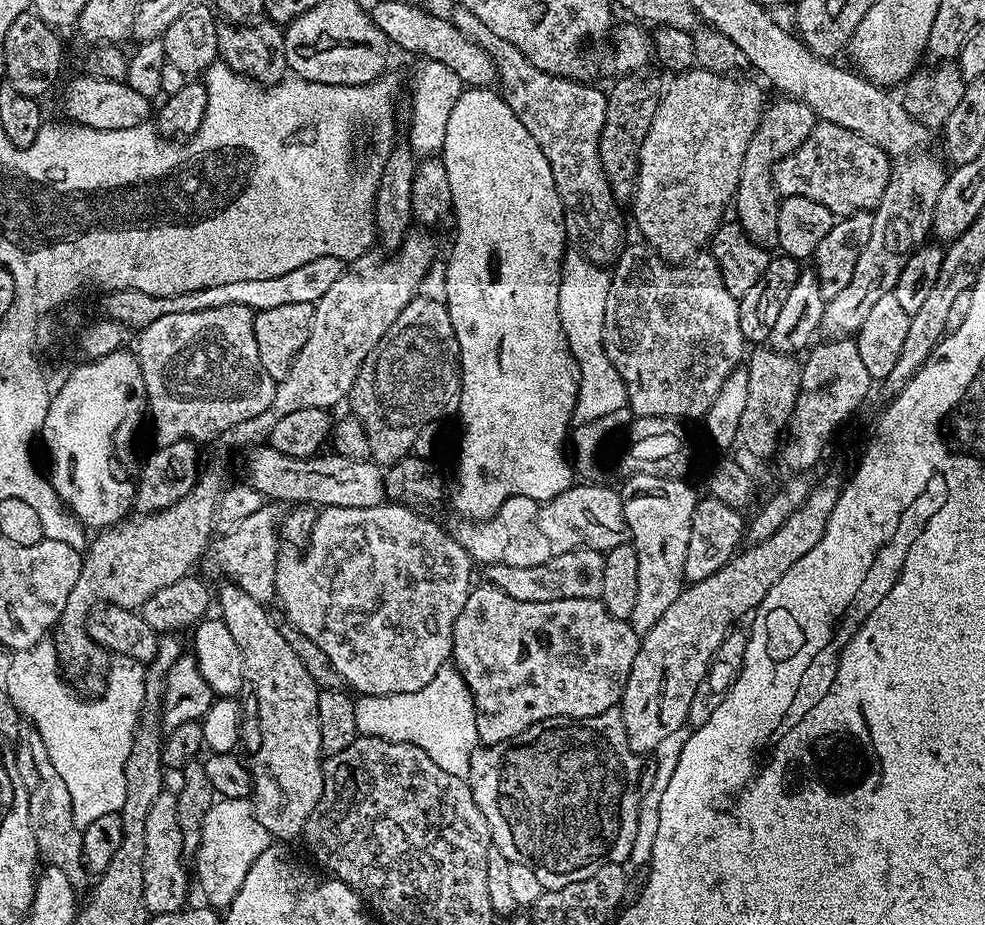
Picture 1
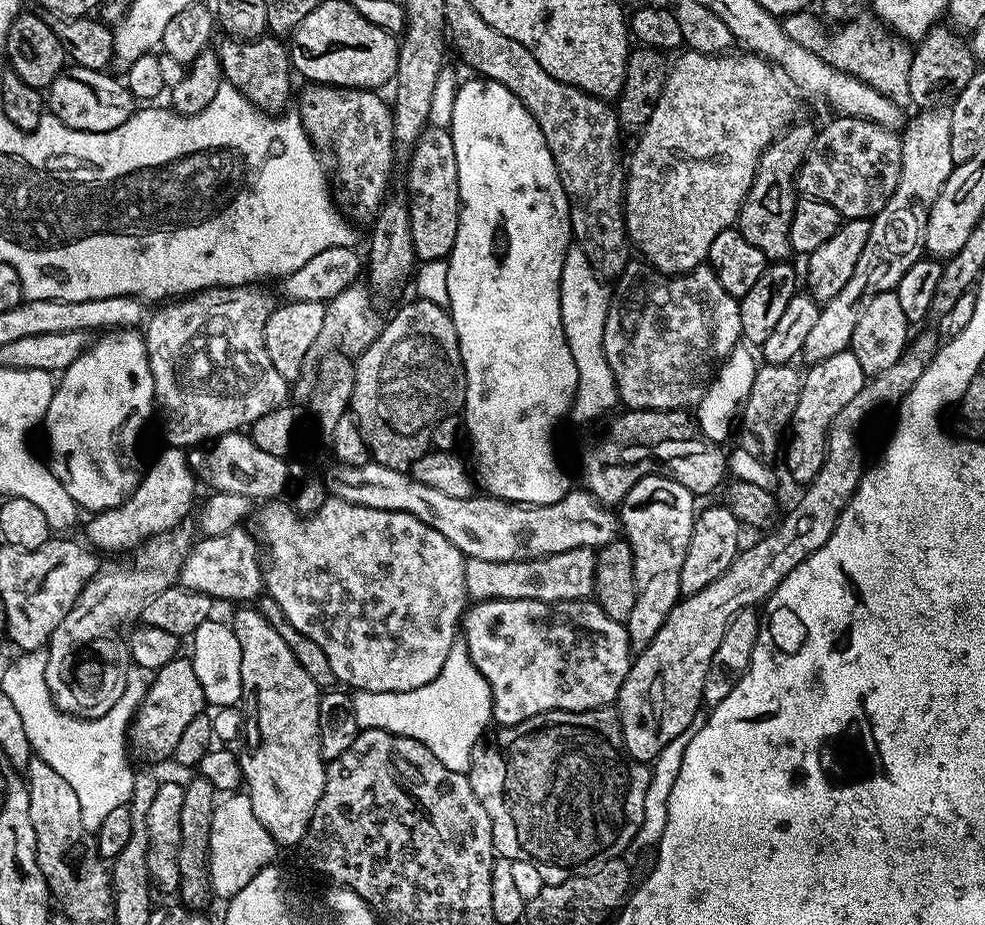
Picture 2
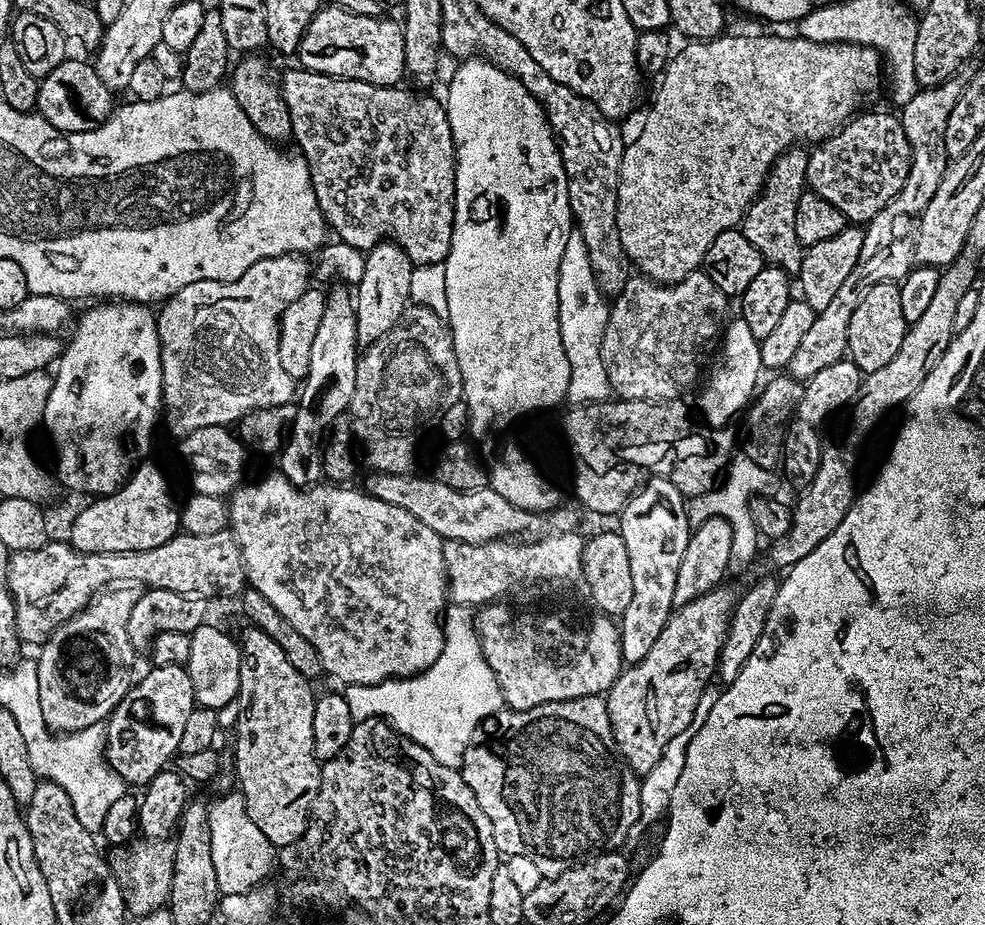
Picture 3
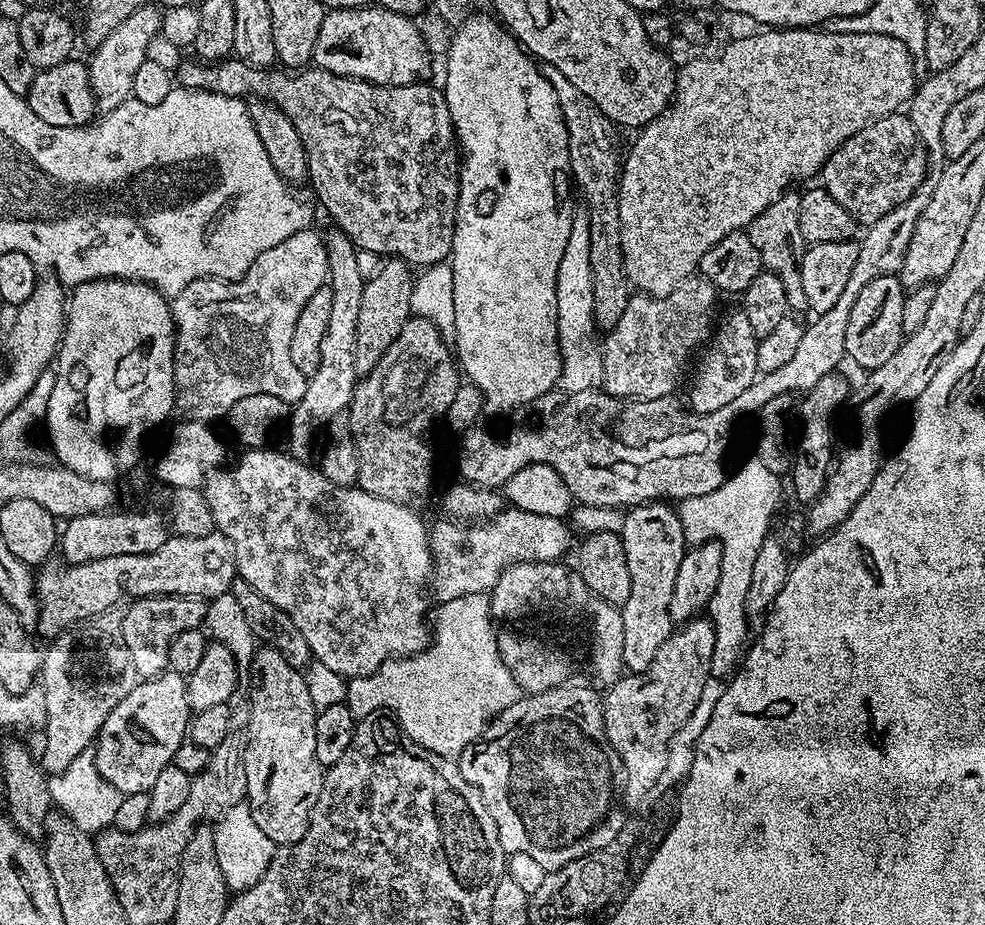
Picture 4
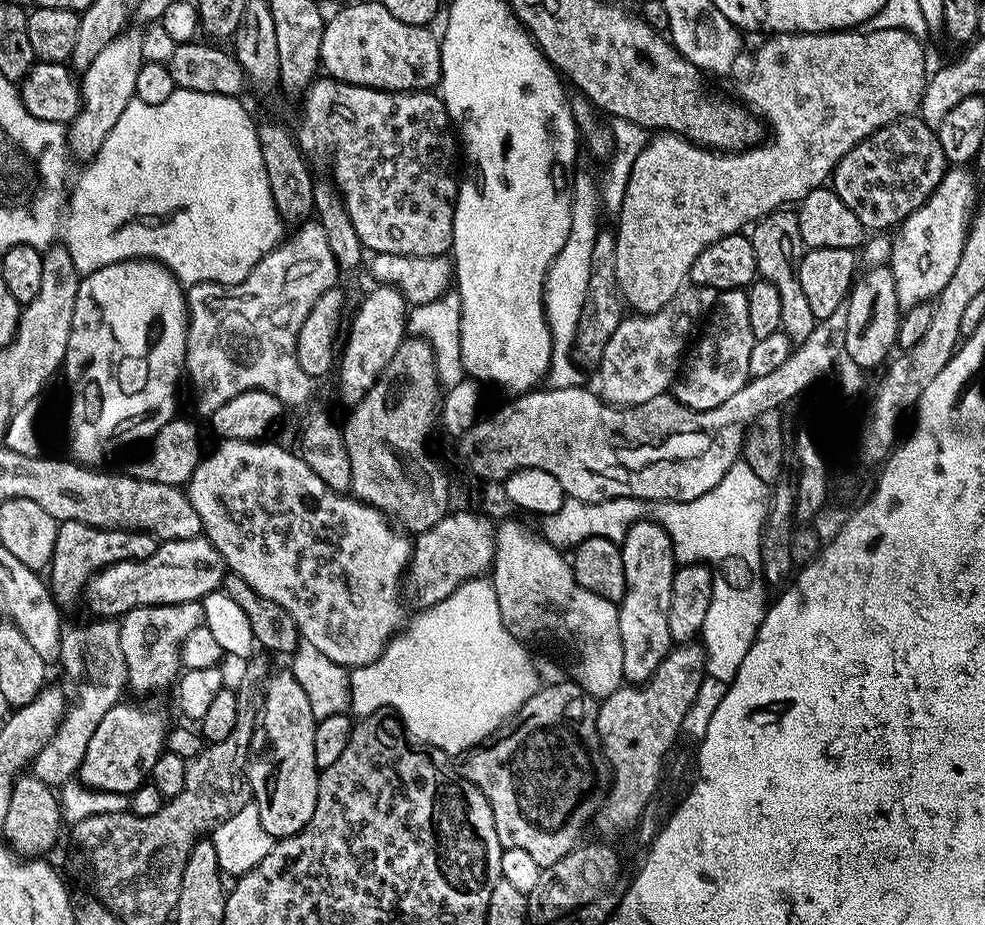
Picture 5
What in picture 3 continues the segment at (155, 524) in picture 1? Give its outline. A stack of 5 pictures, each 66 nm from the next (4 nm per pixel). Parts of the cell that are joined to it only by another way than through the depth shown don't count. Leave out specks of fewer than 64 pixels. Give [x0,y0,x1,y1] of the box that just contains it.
[34,590,138,734]

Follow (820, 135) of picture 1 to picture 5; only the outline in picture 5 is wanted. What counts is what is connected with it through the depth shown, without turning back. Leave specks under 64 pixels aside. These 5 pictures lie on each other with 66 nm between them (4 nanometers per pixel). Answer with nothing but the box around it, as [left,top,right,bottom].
[830,115,946,230]

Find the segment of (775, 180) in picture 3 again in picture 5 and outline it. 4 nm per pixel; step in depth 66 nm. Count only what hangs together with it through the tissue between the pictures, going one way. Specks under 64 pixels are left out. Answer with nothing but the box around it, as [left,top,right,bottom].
[750,207,818,342]

